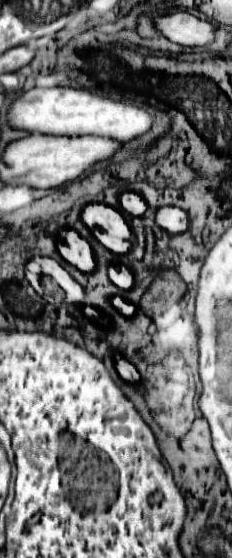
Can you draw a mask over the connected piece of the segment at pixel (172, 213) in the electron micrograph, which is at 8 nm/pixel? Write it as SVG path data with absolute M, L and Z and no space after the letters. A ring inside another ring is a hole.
M180 207L156 209L156 225L168 233L182 233L188 229L188 215Z

